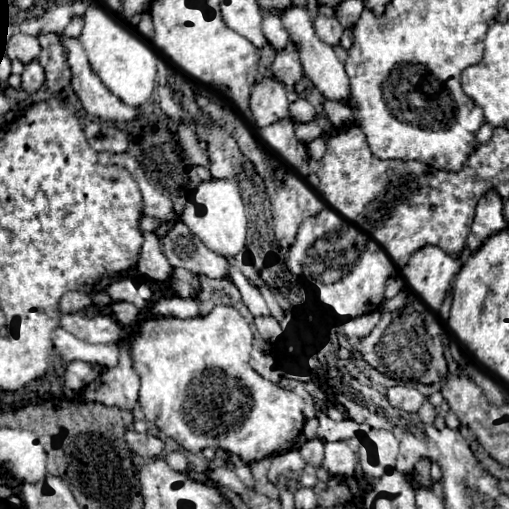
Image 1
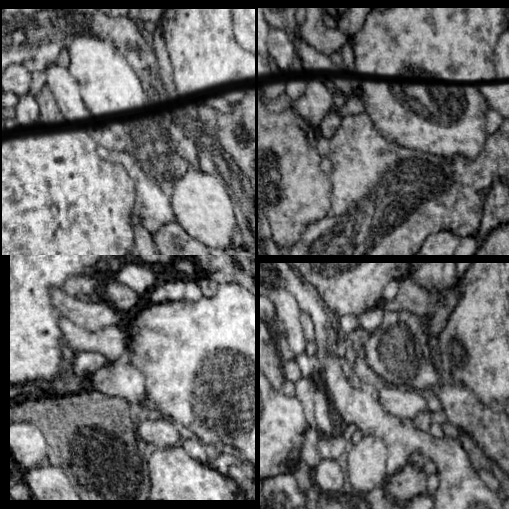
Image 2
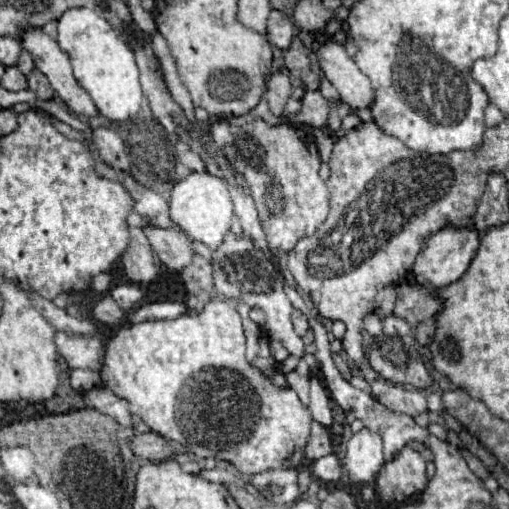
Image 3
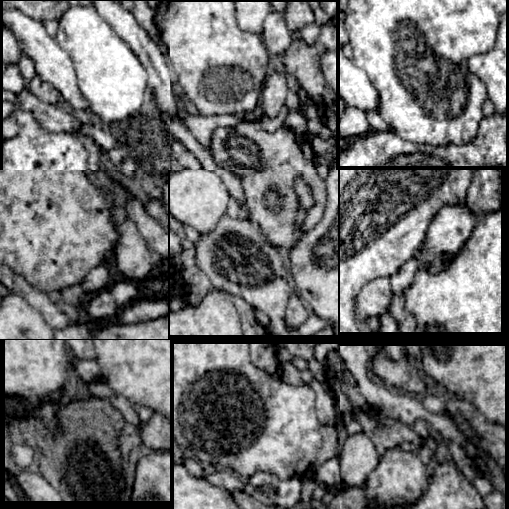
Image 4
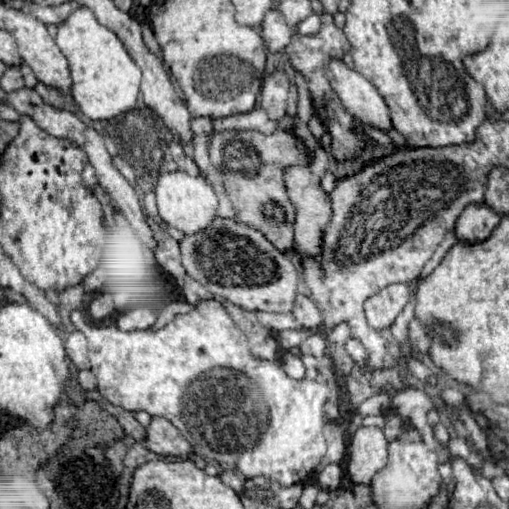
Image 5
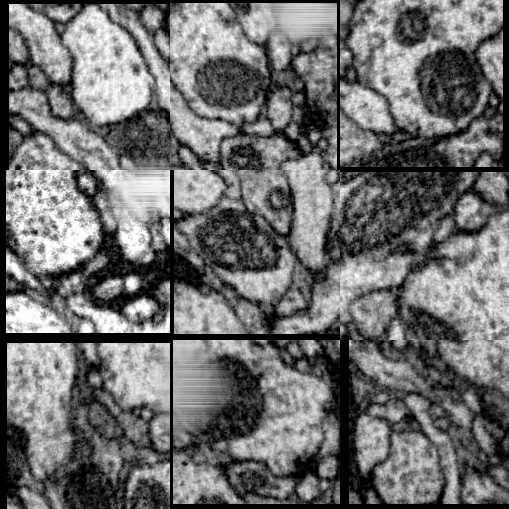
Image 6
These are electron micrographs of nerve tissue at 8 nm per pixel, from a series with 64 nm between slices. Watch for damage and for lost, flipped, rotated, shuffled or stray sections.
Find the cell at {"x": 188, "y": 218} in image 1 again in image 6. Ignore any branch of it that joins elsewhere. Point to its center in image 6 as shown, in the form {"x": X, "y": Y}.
{"x": 194, "y": 190}

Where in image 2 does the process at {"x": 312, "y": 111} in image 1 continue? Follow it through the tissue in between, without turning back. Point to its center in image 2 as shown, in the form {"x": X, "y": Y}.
{"x": 296, "y": 88}

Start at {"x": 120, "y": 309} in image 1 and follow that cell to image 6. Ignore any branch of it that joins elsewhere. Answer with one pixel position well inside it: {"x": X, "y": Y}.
{"x": 109, "y": 289}

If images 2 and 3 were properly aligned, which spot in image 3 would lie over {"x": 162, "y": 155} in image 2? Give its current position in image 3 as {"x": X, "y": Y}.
{"x": 166, "y": 166}

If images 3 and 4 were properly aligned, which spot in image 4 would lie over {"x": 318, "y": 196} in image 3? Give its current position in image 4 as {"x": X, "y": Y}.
{"x": 317, "y": 191}

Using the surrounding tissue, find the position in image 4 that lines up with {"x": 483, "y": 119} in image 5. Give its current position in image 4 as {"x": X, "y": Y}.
{"x": 481, "y": 116}

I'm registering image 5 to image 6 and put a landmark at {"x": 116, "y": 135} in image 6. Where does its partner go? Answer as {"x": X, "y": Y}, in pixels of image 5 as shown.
{"x": 106, "y": 130}

